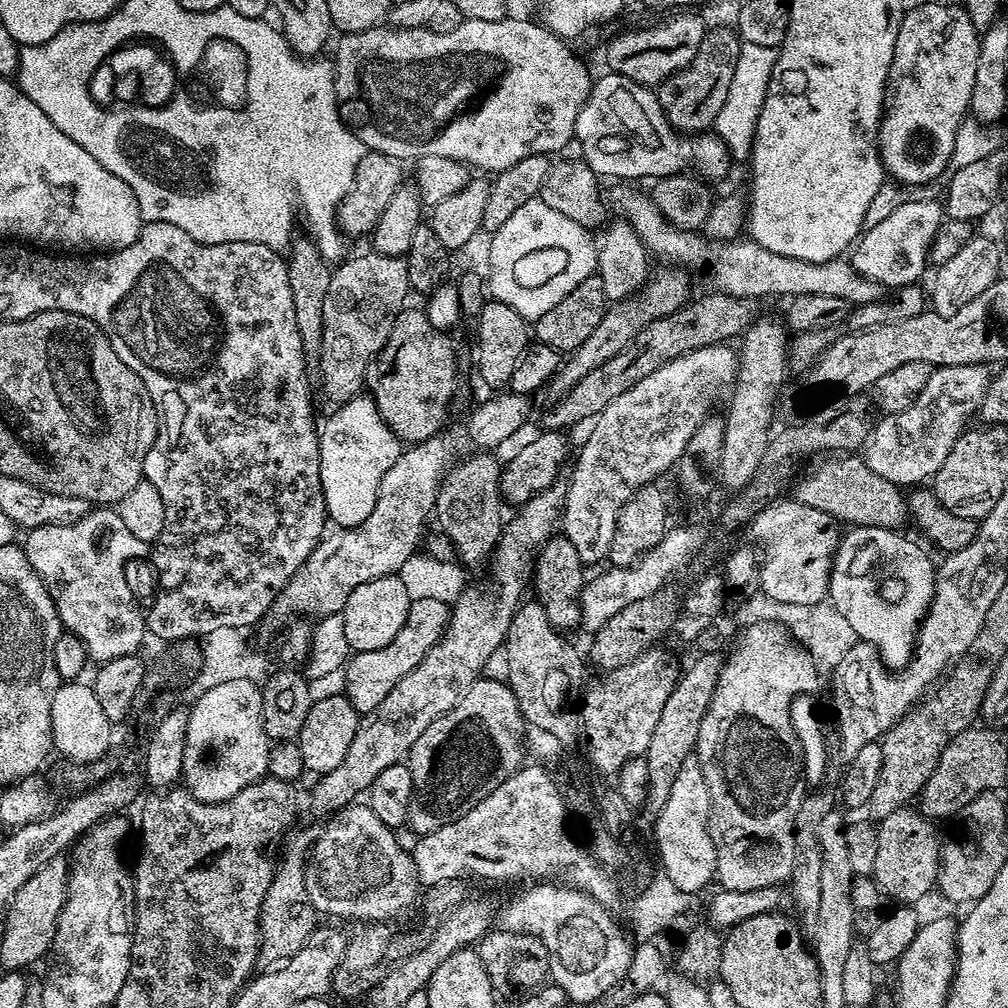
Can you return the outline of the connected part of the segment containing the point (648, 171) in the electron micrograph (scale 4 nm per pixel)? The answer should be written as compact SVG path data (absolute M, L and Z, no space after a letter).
M604 74L592 85L592 93L582 106L576 123L575 143L580 143L582 159L596 171L597 177L613 176L616 182L636 182L643 176L659 178L685 171L691 162L705 181L720 180L728 172L730 157L724 143L715 134L681 134L665 127L664 141L656 133L644 104L640 101L637 85L624 76Z

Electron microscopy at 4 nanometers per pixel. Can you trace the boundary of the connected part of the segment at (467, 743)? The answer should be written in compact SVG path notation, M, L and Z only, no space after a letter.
M503 679L475 680L450 711L430 722L426 730L422 730L418 742L414 742L407 754L406 763L412 779L407 827L412 827L416 834L433 832L438 830L438 826L446 826L446 822L462 818L466 810L474 810L474 806L478 806L478 802L482 802L482 798L486 798L490 790L498 790L498 786L502 786L502 782L506 782L506 778L510 778L510 774L514 774L522 766L525 759L524 731L524 715L507 683Z

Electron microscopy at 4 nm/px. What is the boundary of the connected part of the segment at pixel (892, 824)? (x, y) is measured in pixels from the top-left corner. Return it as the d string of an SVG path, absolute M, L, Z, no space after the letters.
M912 806L900 807L892 814L886 814L876 824L878 851L876 851L874 870L871 877L876 887L892 902L912 906L928 891L936 888L936 875L940 869L941 837L932 833L933 825Z

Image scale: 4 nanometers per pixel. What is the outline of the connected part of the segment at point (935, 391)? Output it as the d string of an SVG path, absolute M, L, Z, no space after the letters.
M983 364L933 367L926 386L922 386L922 394L918 394L918 398L914 398L914 402L910 402L910 406L906 406L906 410L889 416L881 415L877 424L875 421L862 448L864 461L867 462L874 474L886 478L886 482L894 482L901 486L907 486L907 484L920 486L923 485L920 484L923 480L931 481L942 466L942 462L946 462L946 454L950 454L960 433L965 431L967 424L964 423L971 416L975 417L979 413L989 387L990 372Z

